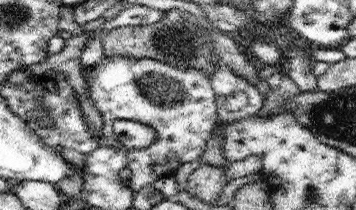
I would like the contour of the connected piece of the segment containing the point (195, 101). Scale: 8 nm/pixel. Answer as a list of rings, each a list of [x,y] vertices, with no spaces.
[[[104,56],[98,64],[83,68],[84,79],[88,85],[88,97],[94,107],[100,111],[104,126],[100,137],[100,146],[123,147],[118,137],[114,136],[113,123],[120,119],[140,121],[156,131],[156,140],[139,150],[134,148],[127,152],[127,167],[131,171],[130,189],[137,192],[142,187],[154,183],[162,175],[175,174],[178,167],[188,161],[200,159],[208,141],[213,137],[218,125],[217,101],[210,78],[198,68],[170,65],[168,62],[151,58],[136,59],[128,56]]]

